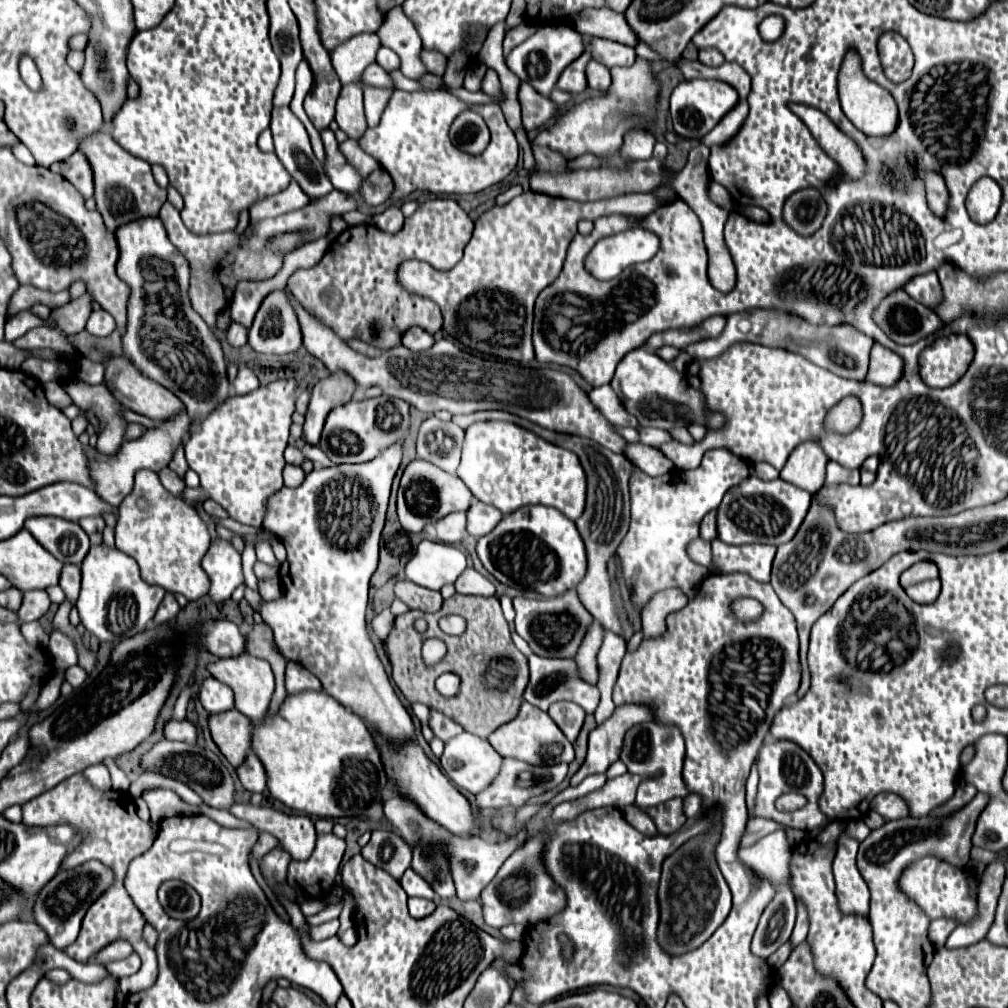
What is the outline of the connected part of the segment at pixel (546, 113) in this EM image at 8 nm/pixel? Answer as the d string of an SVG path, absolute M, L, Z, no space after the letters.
M528 82L520 84L518 100L522 106L522 124L526 132L532 132L544 126L558 110L548 96L542 96L540 92L536 92Z

